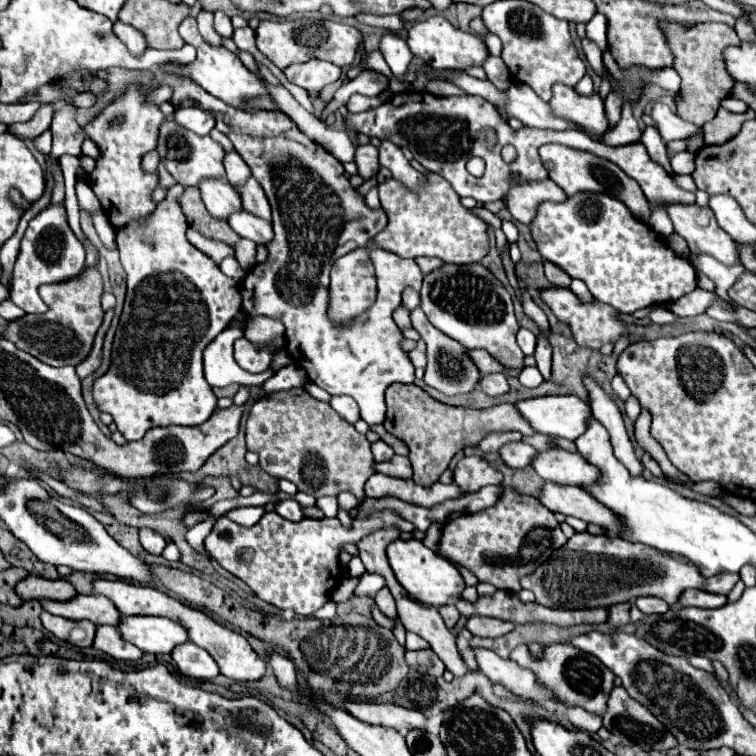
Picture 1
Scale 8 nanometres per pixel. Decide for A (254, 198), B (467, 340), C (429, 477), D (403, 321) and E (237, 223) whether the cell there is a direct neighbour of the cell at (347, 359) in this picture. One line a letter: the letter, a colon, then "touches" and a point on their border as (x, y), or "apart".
A: touches (266, 196)
B: touches (421, 282)
C: touches (384, 394)
D: touches (393, 318)
E: touches (273, 234)

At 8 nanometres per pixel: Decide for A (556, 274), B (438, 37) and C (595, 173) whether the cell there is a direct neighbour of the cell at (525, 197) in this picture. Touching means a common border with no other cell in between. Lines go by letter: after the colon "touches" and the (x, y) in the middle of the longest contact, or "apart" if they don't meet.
A: apart
B: apart
C: touches (559, 186)

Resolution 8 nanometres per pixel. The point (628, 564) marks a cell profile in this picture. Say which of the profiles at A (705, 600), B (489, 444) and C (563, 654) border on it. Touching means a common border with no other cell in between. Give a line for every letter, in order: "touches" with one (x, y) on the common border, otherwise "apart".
A: touches (700, 589)
B: apart
C: apart

